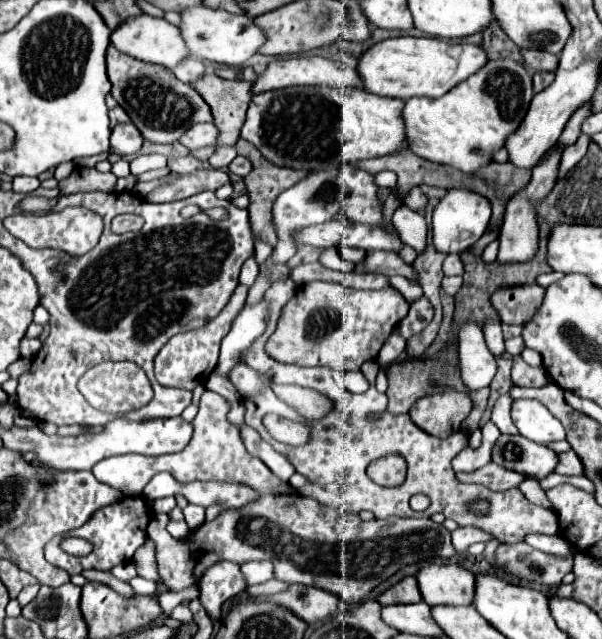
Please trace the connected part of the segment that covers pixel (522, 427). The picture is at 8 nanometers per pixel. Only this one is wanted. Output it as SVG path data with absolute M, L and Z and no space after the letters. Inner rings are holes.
M515 399L511 417L519 433L535 443L549 443L565 439L565 429L561 421L539 401L535 399Z

